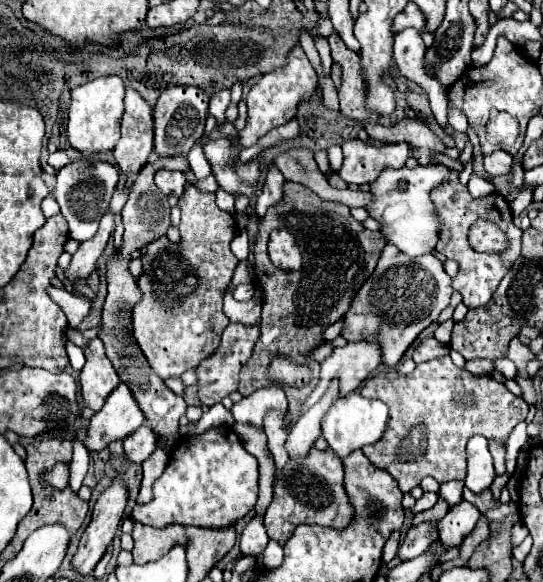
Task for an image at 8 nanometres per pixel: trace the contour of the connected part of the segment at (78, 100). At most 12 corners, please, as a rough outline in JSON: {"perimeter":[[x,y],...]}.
{"perimeter":[[102,76],[72,90],[68,140],[82,152],[120,138],[124,82]]}

